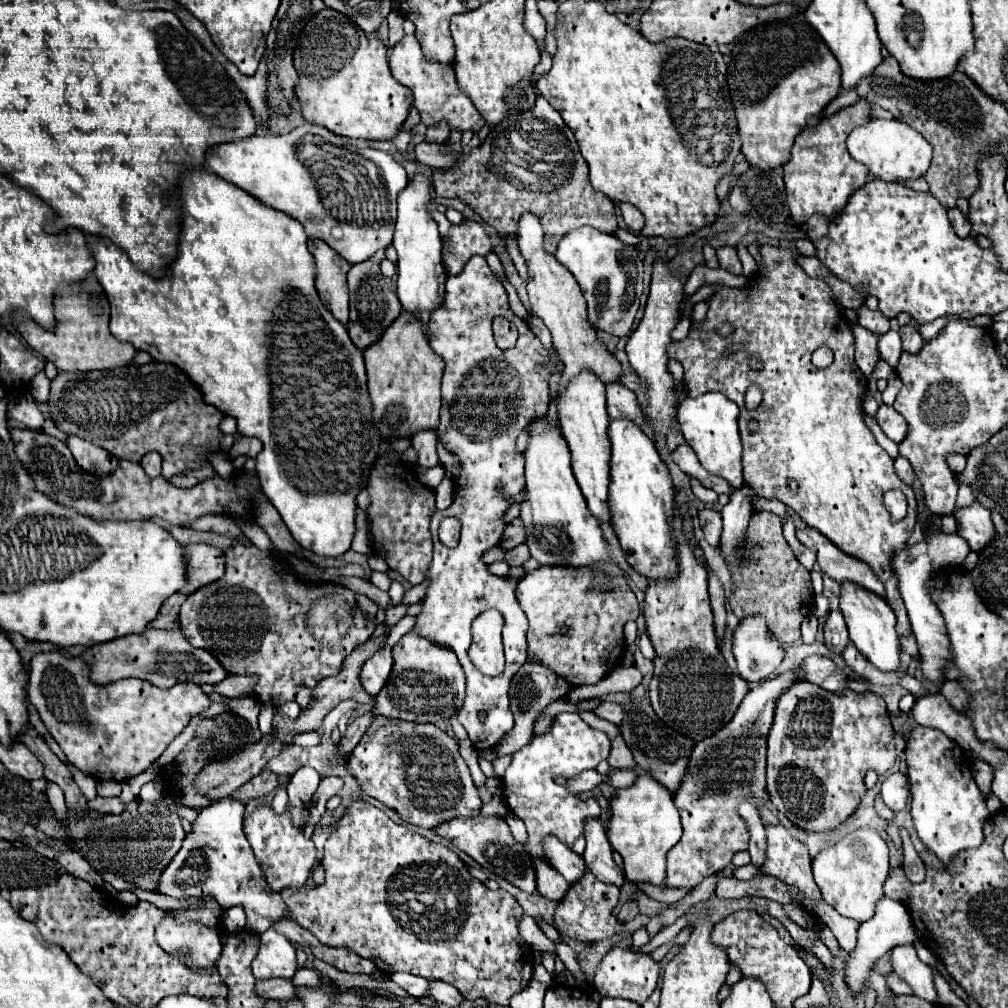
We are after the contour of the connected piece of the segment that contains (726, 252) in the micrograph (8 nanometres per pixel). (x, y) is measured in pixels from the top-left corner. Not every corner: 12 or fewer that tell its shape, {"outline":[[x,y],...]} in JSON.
{"outline":[[734,247],[716,249],[722,269],[734,275],[742,273],[742,265]]}

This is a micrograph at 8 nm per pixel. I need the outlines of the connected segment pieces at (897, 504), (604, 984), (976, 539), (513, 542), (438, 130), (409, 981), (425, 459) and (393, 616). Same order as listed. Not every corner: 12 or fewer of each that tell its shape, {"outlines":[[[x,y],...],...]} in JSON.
{"outlines":[[[888,491],[884,505],[894,513],[906,513],[906,497],[900,491]],[[612,947],[598,963],[600,997],[642,1005],[660,967],[650,955]],[[978,501],[958,507],[958,535],[972,551],[994,537],[990,511]],[[520,517],[506,527],[504,549],[526,541],[526,527]],[[446,123],[428,127],[426,141],[446,143],[450,127]],[[392,973],[390,979],[408,995],[424,997],[426,979],[410,973]],[[436,431],[416,433],[418,465],[438,465]],[[406,605],[386,609],[386,623],[394,625],[406,615]]]}

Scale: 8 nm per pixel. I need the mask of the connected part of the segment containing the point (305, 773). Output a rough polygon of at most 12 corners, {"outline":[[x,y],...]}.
{"outline":[[300,767],[288,783],[288,805],[296,825],[308,809],[320,775]]}

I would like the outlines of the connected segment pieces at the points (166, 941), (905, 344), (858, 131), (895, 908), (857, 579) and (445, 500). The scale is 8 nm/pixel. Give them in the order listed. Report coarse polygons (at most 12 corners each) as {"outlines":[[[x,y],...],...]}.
{"outlines":[[[164,913],[156,941],[186,953],[194,969],[210,967],[222,951],[220,933],[180,923]],[[918,323],[900,327],[902,349],[918,353],[924,345]],[[870,119],[850,155],[882,181],[922,177],[932,145],[900,119]],[[878,899],[846,961],[846,983],[862,991],[868,971],[896,945],[914,943],[906,907]],[[816,529],[798,539],[838,585],[856,585],[886,597],[868,563],[844,553]],[[450,477],[434,489],[436,507],[448,509],[454,499],[454,483]]]}

